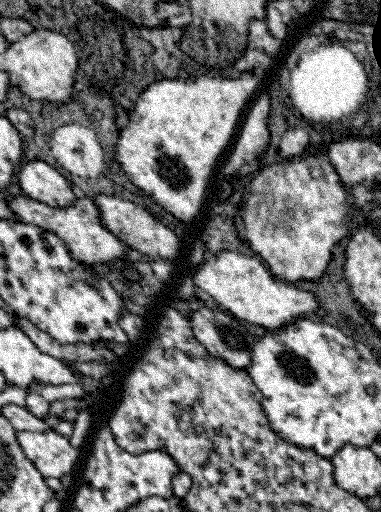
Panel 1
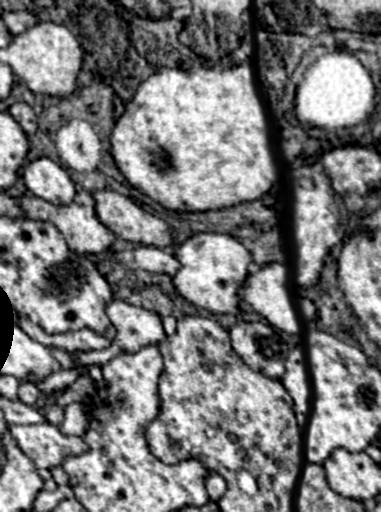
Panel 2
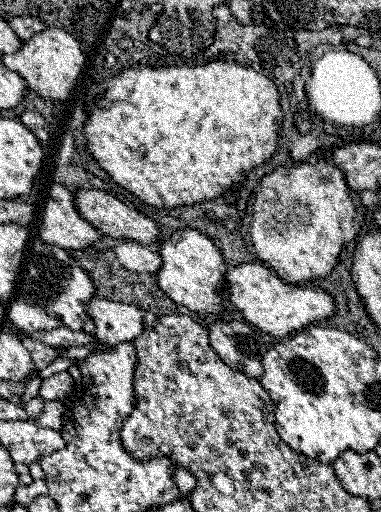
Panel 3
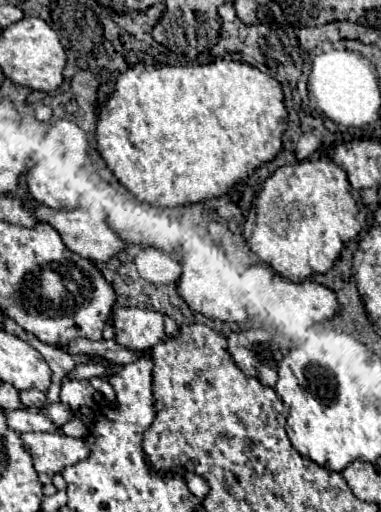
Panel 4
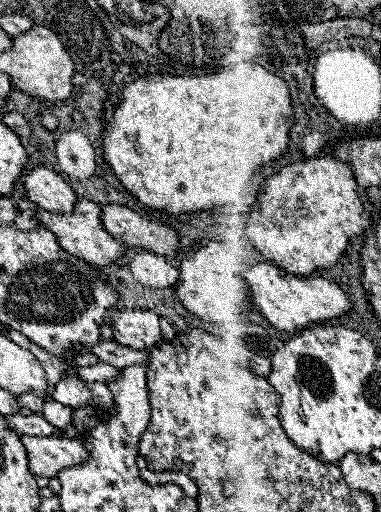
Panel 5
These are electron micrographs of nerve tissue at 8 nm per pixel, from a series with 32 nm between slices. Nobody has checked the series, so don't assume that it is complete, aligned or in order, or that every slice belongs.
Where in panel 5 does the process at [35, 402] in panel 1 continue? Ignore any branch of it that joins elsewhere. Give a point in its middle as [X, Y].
[31, 401]

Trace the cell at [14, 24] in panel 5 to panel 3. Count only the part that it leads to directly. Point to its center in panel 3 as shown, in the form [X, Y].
[26, 26]

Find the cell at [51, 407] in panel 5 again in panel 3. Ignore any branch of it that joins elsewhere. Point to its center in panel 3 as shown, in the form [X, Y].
[34, 407]

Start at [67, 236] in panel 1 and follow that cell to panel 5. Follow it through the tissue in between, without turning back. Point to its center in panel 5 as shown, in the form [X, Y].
[84, 235]

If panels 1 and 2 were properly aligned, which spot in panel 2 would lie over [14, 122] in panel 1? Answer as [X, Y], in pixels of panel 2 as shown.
[17, 117]

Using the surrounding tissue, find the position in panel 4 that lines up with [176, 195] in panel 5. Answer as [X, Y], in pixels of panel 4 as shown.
[169, 185]

